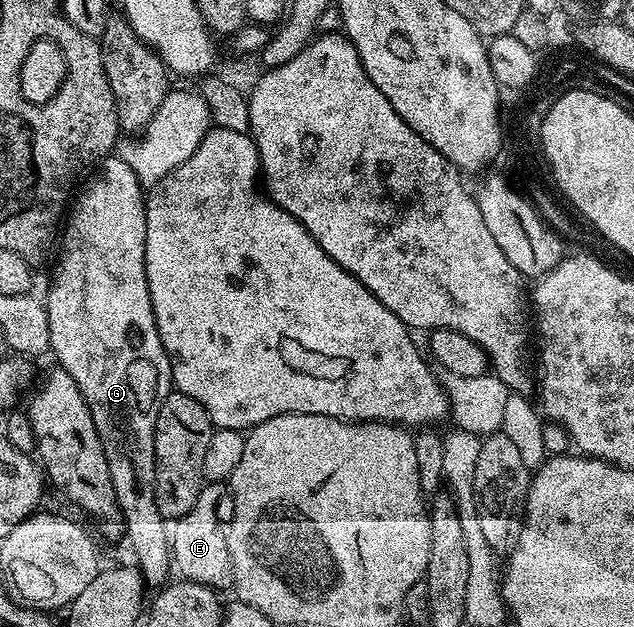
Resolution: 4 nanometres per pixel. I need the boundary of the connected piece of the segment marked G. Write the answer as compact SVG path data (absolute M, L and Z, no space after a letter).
M122 156L102 159L94 167L93 173L95 175L87 183L82 183L83 191L81 186L74 195L61 230L63 255L59 258L55 283L52 284L47 298L45 297L49 316L50 353L55 354L59 361L56 362L58 369L73 376L93 416L97 436L101 436L101 444L105 448L105 460L109 460L113 492L117 496L119 512L125 523L125 538L127 534L131 541L131 550L135 553L137 569L148 587L163 588L172 577L170 574L173 574L173 559L169 526L157 508L155 425L161 404L172 393L173 383L171 358L163 347L157 320L153 316L145 272L145 190L140 186L133 168L125 164Z

